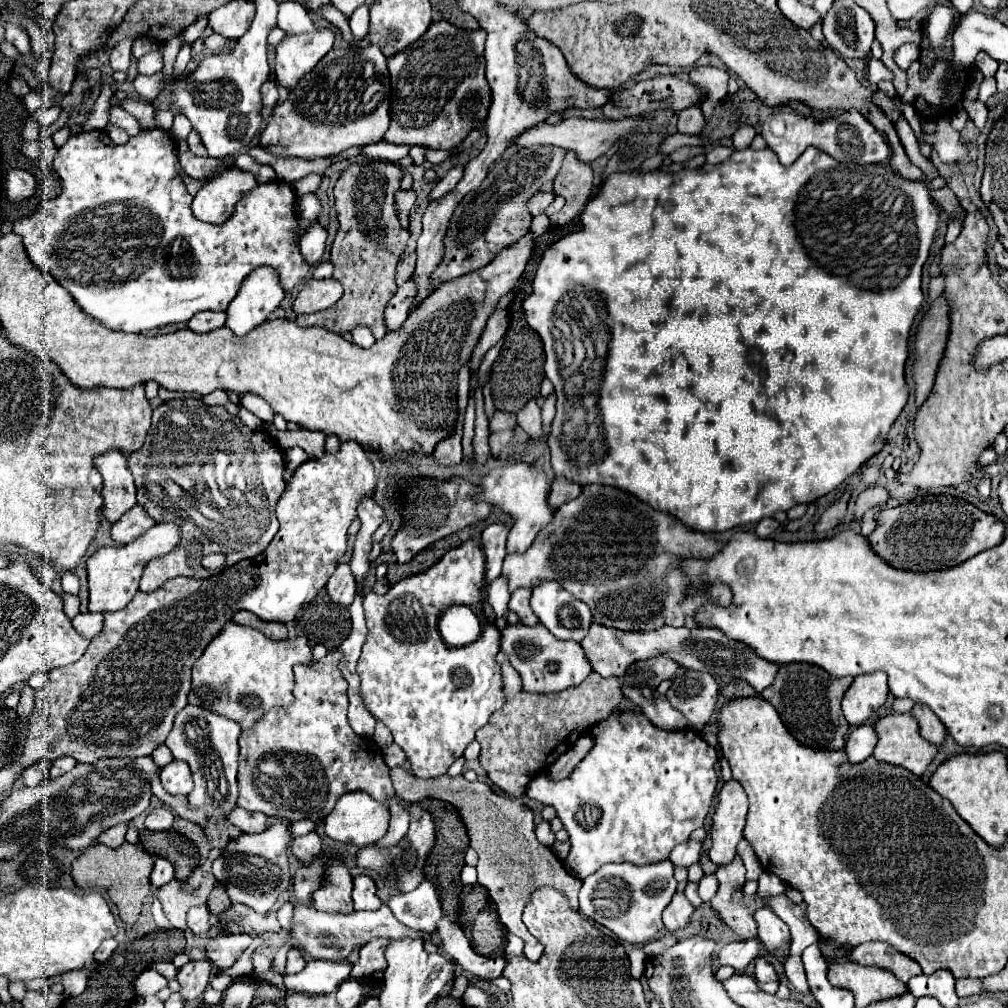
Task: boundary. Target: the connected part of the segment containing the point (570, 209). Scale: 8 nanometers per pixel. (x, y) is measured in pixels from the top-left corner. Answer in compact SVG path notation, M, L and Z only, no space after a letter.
M566 154L562 160L562 168L554 178L554 192L564 196L562 210L549 217L553 226L563 226L573 221L582 208L586 206L592 194L592 170L588 164L578 162L572 154Z

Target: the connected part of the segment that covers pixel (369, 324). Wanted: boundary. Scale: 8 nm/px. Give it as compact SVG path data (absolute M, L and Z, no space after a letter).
M356 162L340 174L334 186L340 228L332 244L330 262L334 264L334 278L344 286L344 296L324 312L298 316L296 322L300 326L320 326L336 334L366 326L376 340L384 336L384 308L396 292L394 270L408 240L408 230L400 226L394 208L400 178L402 170L392 162Z

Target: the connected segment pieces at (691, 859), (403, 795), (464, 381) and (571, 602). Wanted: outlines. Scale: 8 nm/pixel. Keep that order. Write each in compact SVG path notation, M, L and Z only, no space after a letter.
M696 840L682 842L672 850L670 862L676 864L676 866L690 866L690 864L700 860L700 850L702 850L702 844L696 842Z
M402 766L390 770L390 778L394 784L394 790L400 800L406 802L420 802L424 798L438 798L444 802L450 802L462 816L470 846L478 852L478 884L488 890L490 898L494 900L496 912L500 922L512 930L516 936L524 940L524 954L530 960L538 960L542 956L542 944L530 936L528 928L522 922L522 910L530 900L530 894L536 888L550 886L556 890L562 890L570 898L570 906L574 910L578 908L578 890L582 886L580 878L574 878L564 864L556 858L556 854L540 844L534 834L534 822L532 822L532 810L524 806L520 798L510 798L504 794L496 794L488 784L482 782L468 782L462 774L460 776L438 776L430 780L422 780L414 776L412 772L404 770Z
M466 364L460 372L460 378L458 378L458 404L460 404L460 410L464 412L466 404L468 404L468 390L470 390L470 374L468 374L468 368L470 364Z
M542 582L534 588L530 606L540 622L562 640L580 642L592 624L590 608L558 582Z

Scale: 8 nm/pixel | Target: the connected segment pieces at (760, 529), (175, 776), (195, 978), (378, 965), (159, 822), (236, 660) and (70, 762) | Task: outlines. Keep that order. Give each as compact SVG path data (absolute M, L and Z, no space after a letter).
M764 518L764 520L760 520L758 526L756 526L756 534L758 534L760 538L768 538L778 526L780 526L780 524L778 524L774 518Z
M172 760L170 764L166 764L162 768L160 774L162 786L170 792L170 794L190 794L192 790L192 772L188 768L186 762L180 760Z
M194 960L178 970L176 978L180 982L180 994L186 1002L200 1000L204 990L210 986L210 970L212 964L208 960Z
M376 938L374 942L370 942L368 946L364 946L358 954L358 962L354 964L352 970L352 978L368 978L374 970L384 970L386 968L386 958L384 958L384 950L386 950L388 942L386 938Z
M168 808L152 810L146 816L146 828L148 830L170 830L172 828L172 822L174 822L174 814Z
M226 622L222 632L204 648L202 656L192 666L192 690L188 700L190 704L198 704L232 718L242 726L242 730L246 730L254 726L262 712L276 706L288 706L292 702L292 666L296 662L306 664L310 660L312 652L306 638L276 642L254 628Z
M64 756L64 758L54 760L54 764L52 764L52 768L50 768L50 774L48 774L48 780L50 780L50 778L58 778L58 776L70 772L74 766L76 766L76 760L74 760L74 758L66 758L66 756Z

